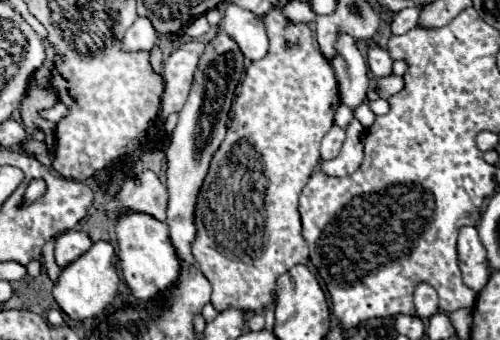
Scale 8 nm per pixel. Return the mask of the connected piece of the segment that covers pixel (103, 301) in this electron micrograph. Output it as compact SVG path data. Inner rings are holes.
M98 241L94 243L80 259L70 263L60 271L58 285L54 287L54 299L60 305L60 309L76 323L96 317L102 313L118 295L118 257L114 247L108 241Z

